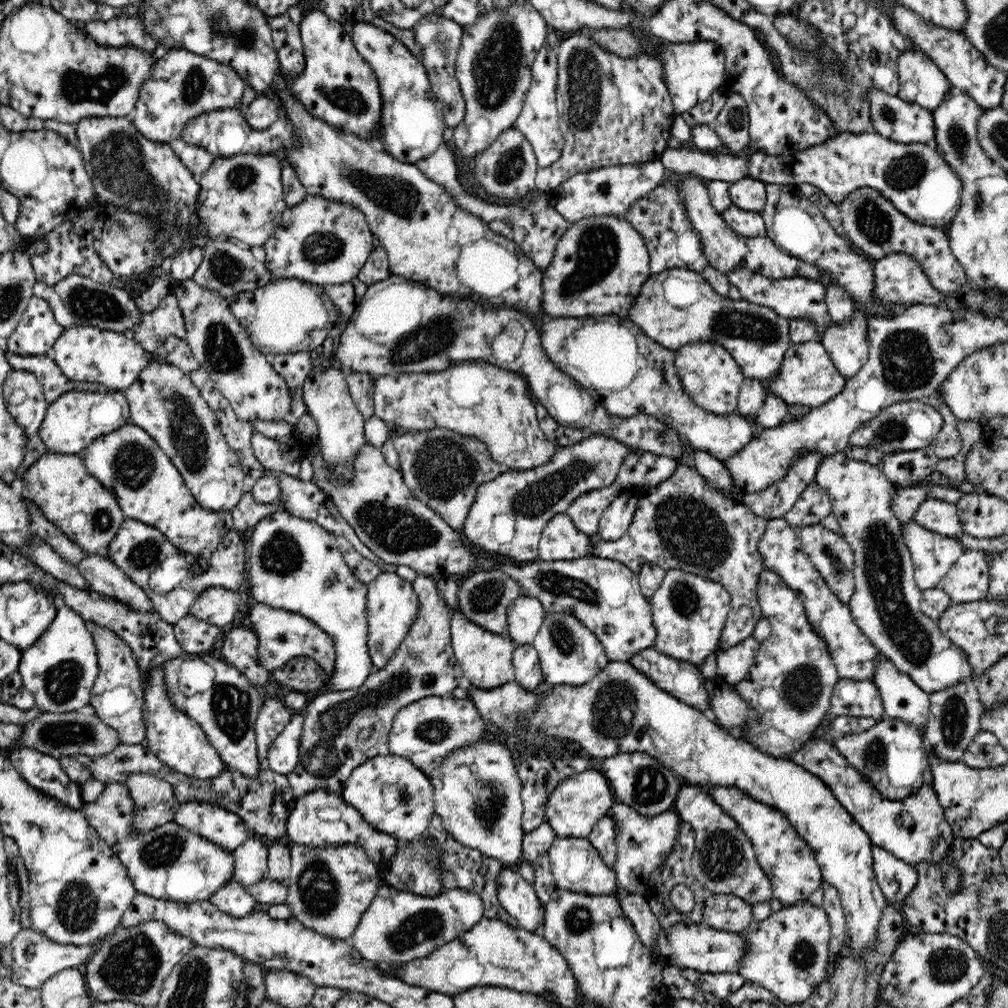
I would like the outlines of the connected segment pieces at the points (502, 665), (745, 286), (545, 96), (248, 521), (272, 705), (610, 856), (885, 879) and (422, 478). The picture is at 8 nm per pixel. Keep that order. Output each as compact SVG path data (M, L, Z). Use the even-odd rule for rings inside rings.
M444 576L438 580L438 590L451 610L450 632L452 649L461 664L466 684L477 688L496 688L508 682L515 682L513 654L517 645L506 634L494 634L473 622L461 613L458 600L458 584L454 584L456 576Z
M739 268L727 272L730 284L741 292L741 298L771 308L785 319L808 319L816 327L816 336L812 340L820 341L824 331L832 325L827 304L825 303L826 283L802 277L771 279L750 269Z
M548 46L542 47L536 54L531 66L530 88L528 88L522 112L516 119L517 129L532 145L539 168L546 168L560 158L562 152L562 133L559 129L559 116L556 106L556 82L558 74L557 56Z
M251 492L242 494L238 506L231 511L233 528L242 536L247 530L253 528L256 522L277 511L285 511L284 506L279 501L271 504L256 503Z
M265 695L255 724L256 755L263 768L266 766L268 749L272 741L282 732L293 715L292 710L278 698Z
M610 816L601 818L587 837L587 839L594 845L603 864L608 866L608 869L613 870L617 860L616 841L616 823Z
M875 844L872 846L873 868L881 892L887 901L902 902L917 886L915 866L895 858Z
M446 428L393 435L398 453L398 471L412 496L424 502L455 530L460 530L471 510L479 485L505 471L476 437L464 437Z

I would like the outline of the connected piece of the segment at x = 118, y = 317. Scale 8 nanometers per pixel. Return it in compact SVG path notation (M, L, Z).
M68 274L60 282L48 286L36 281L33 295L44 299L56 319L65 329L74 327L98 327L105 331L124 332L140 322L143 312L136 306L132 295L119 283L98 283L80 274Z

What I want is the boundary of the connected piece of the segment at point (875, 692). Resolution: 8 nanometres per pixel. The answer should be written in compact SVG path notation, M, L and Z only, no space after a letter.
M839 679L834 685L827 716L852 716L882 720L885 708L881 694L875 683Z

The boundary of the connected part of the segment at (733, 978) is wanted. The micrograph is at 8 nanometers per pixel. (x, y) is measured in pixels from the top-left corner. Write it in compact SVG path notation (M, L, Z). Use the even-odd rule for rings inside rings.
M690 968L681 969L692 984L704 993L712 993L718 999L726 999L732 992L741 988L745 978L740 973L701 973Z

